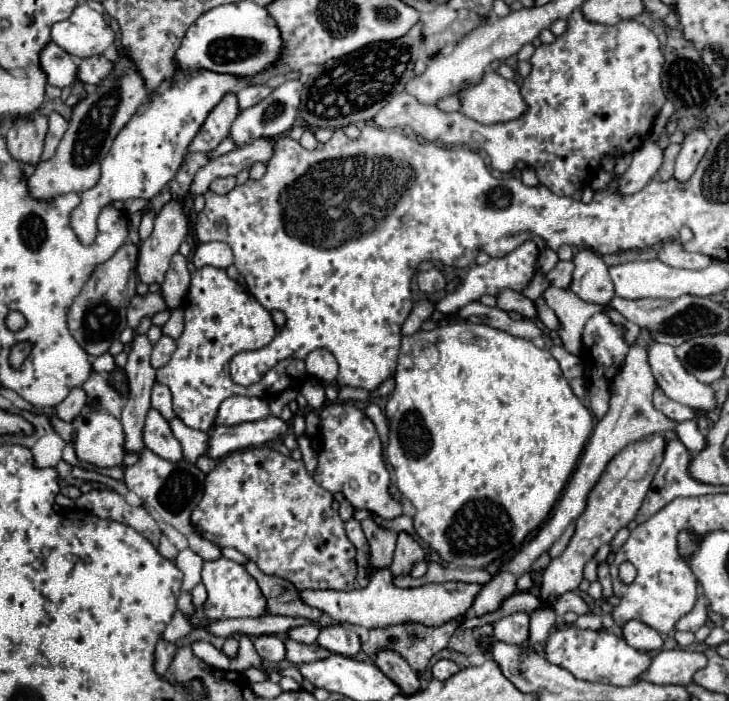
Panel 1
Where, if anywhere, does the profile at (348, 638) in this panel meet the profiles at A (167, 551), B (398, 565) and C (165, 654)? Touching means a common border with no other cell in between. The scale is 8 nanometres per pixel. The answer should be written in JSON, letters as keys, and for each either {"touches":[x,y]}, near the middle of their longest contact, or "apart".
{"A":"apart","B":"apart","C":"apart"}

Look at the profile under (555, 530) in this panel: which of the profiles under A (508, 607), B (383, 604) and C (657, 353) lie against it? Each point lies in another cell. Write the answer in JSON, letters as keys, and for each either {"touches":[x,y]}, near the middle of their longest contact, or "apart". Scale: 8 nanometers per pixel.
{"A":{"touches":[496,609]},"B":{"touches":[474,599]},"C":{"touches":[650,365]}}

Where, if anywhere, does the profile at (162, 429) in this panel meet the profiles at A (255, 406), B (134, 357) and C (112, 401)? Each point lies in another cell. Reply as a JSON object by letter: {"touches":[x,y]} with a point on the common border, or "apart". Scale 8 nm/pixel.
{"A":"apart","B":{"touches":[143,428]},"C":"apart"}

